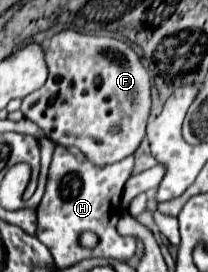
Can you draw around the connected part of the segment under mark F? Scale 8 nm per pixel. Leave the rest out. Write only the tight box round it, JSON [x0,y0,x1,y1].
[22,30,152,166]

